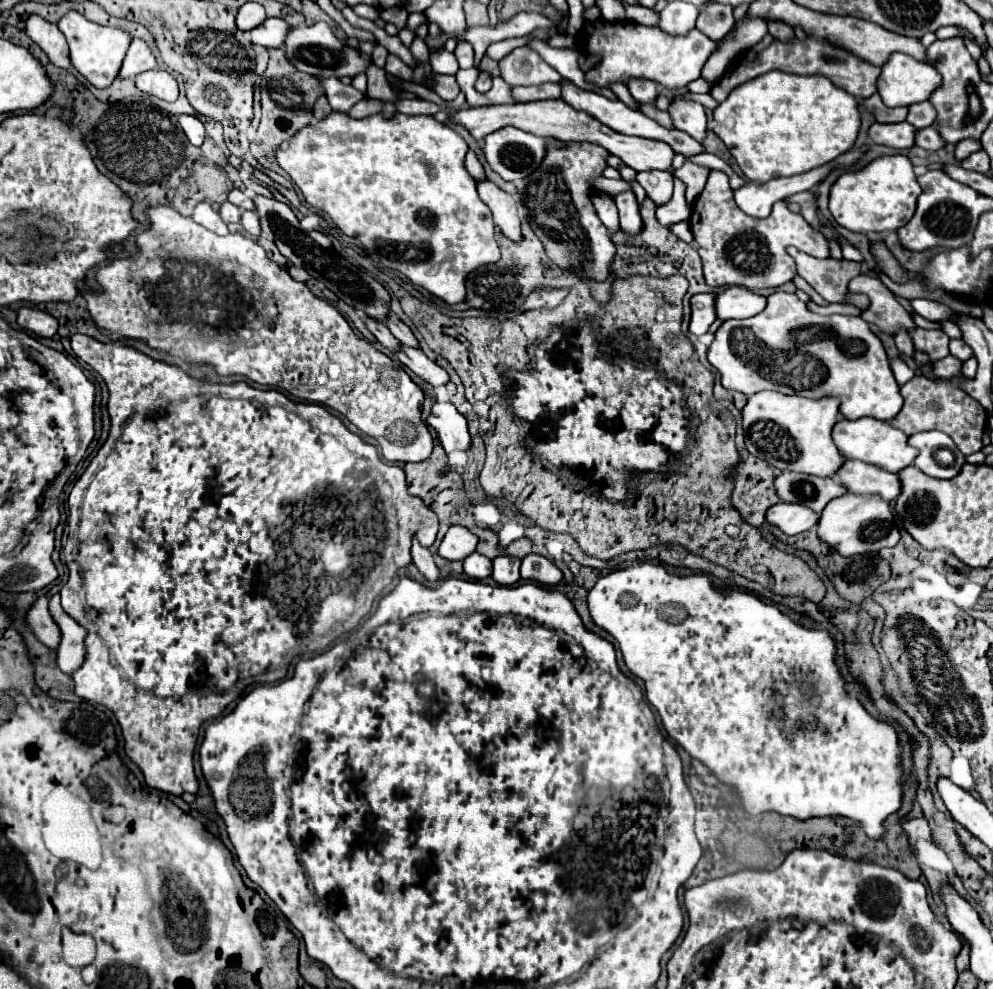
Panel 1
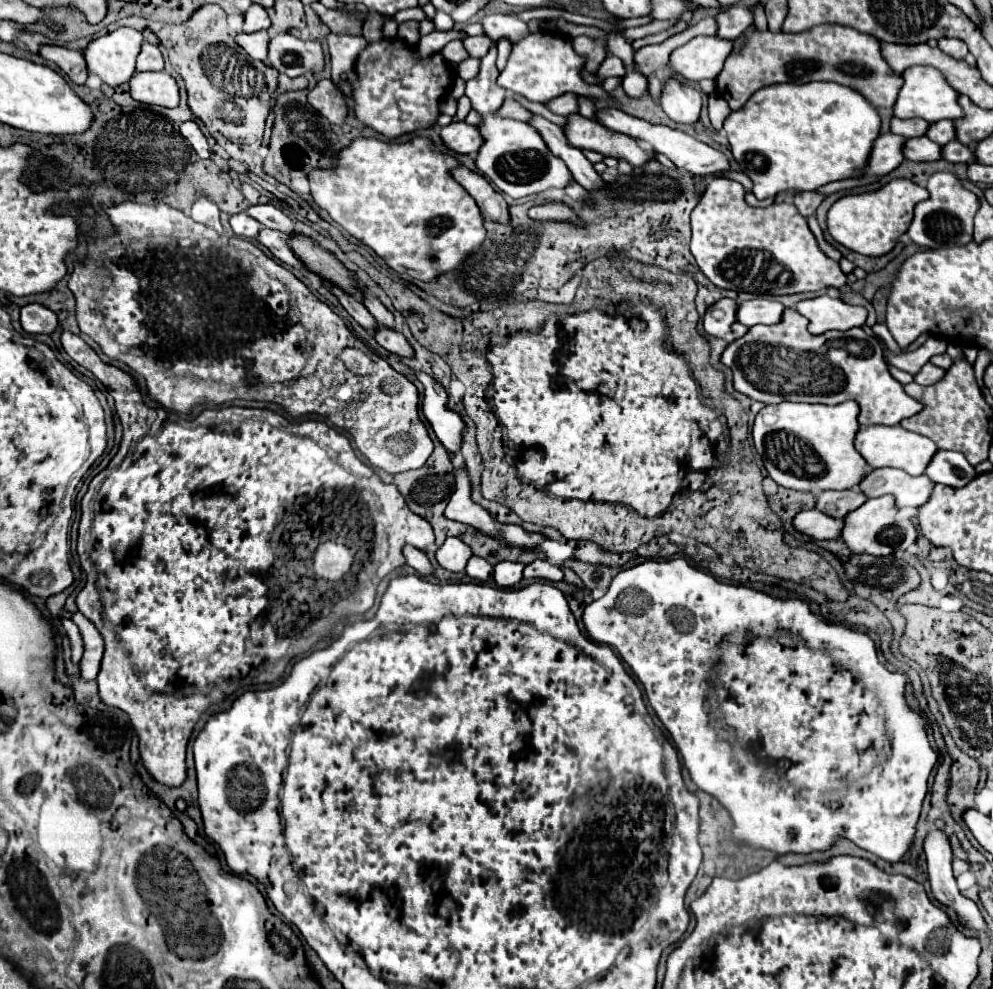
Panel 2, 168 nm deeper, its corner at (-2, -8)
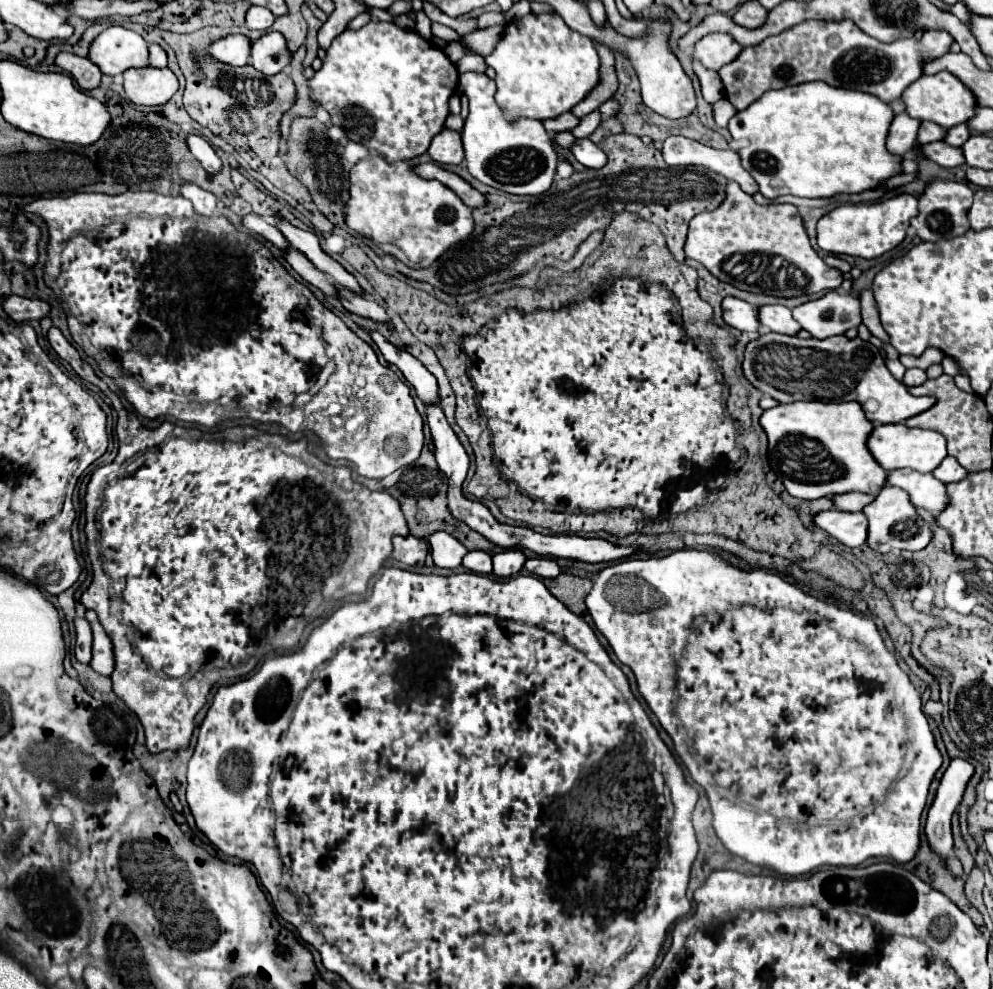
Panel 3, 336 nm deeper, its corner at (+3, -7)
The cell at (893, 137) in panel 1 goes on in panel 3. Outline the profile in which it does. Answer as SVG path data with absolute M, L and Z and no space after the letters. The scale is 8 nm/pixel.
M933 141L933 143L919 145L919 151L923 153L923 157L935 161L941 167L957 167L957 165L965 163L961 149L951 147L947 143L943 143L943 141Z

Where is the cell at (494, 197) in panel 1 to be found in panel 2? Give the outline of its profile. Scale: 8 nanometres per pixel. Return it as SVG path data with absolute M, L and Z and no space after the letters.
M464 166L454 168L450 174L460 186L464 186L470 192L470 196L476 200L476 204L486 220L494 220L500 224L506 224L510 220L508 204L506 204L504 196L498 190L494 190L492 184L484 176L476 174Z

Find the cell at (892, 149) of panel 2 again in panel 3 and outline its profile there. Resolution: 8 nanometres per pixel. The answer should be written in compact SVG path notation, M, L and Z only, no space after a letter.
M899 113L891 127L889 127L889 135L887 135L887 151L903 157L907 151L911 151L913 143L917 141L917 129L919 129L919 119L907 117L905 113Z

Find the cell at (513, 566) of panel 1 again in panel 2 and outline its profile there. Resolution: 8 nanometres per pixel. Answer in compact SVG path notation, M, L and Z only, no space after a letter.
M500 562L494 566L494 582L500 588L512 588L522 580L524 564L520 562Z

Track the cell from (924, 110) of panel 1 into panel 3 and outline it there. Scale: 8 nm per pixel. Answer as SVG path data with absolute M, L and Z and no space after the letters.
M955 125L955 127L949 127L947 129L947 135L945 135L945 143L951 145L951 147L961 147L967 139L969 139L969 129L967 125Z

